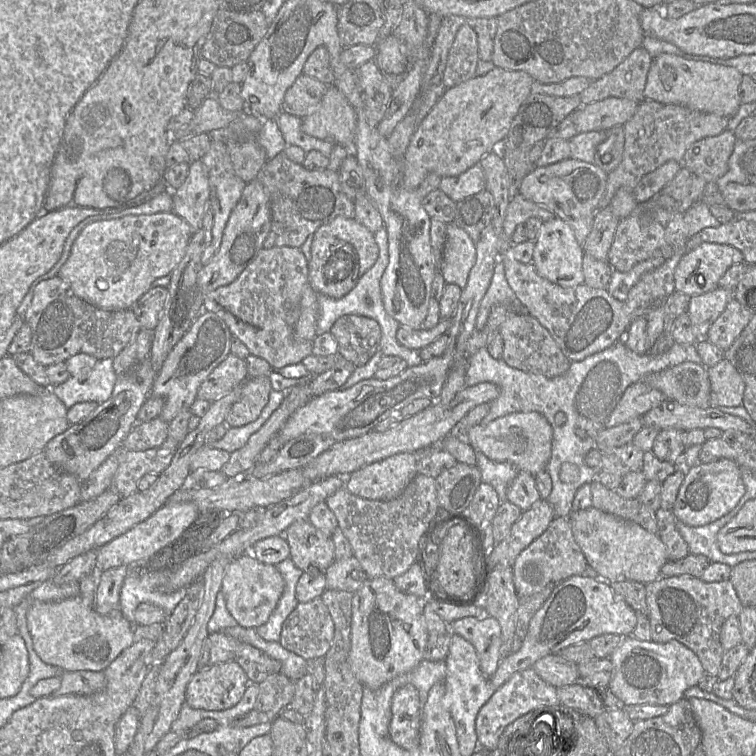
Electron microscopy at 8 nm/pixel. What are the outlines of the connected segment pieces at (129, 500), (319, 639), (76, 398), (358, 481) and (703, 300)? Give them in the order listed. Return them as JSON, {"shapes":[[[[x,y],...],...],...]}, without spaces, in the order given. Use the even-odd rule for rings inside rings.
{"shapes":[[[[241,385],[211,403],[207,413],[200,418],[197,428],[188,432],[185,439],[179,444],[170,465],[158,475],[157,481],[149,489],[145,491],[137,490],[131,495],[121,498],[119,502],[109,509],[96,523],[83,534],[71,539],[64,546],[55,551],[44,564],[60,568],[76,556],[90,550],[99,549],[114,538],[126,533],[135,525],[149,518],[159,508],[166,504],[174,493],[184,488],[187,484],[192,456],[204,445],[207,432],[216,425],[225,422],[231,407],[240,399],[240,390]]],[[[320,597],[298,603],[285,619],[280,644],[286,650],[306,660],[322,658],[330,649],[334,623]]],[[[113,359],[97,360],[89,378],[80,382],[70,376],[65,382],[50,387],[52,392],[69,409],[80,402],[107,401],[113,392],[118,375],[113,368]]],[[[403,452],[366,465],[345,476],[345,489],[370,500],[398,497],[417,473],[416,454]]],[[[717,287],[710,292],[690,298],[686,312],[697,342],[705,339],[711,325],[733,299],[733,291]]]]}

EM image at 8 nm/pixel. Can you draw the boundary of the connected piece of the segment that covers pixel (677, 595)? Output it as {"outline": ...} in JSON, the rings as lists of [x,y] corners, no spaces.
{"outline":[[[680,575],[659,577],[646,585],[646,603],[651,627],[651,639],[656,643],[675,640],[691,649],[699,658],[706,676],[717,676],[725,651],[721,645],[720,633],[724,622],[730,616],[739,616],[743,606],[731,581],[704,582],[699,577]]]}

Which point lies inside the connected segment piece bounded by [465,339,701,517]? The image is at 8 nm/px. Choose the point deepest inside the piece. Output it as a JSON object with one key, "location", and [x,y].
{"location":[584,397]}

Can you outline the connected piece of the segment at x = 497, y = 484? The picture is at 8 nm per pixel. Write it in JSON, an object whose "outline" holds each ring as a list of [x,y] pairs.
{"outline":[[[474,448],[474,450],[482,482],[490,484],[495,489],[501,502],[507,500],[507,488],[516,477],[518,473],[517,468],[509,462],[496,462],[489,459],[479,448]]]}

